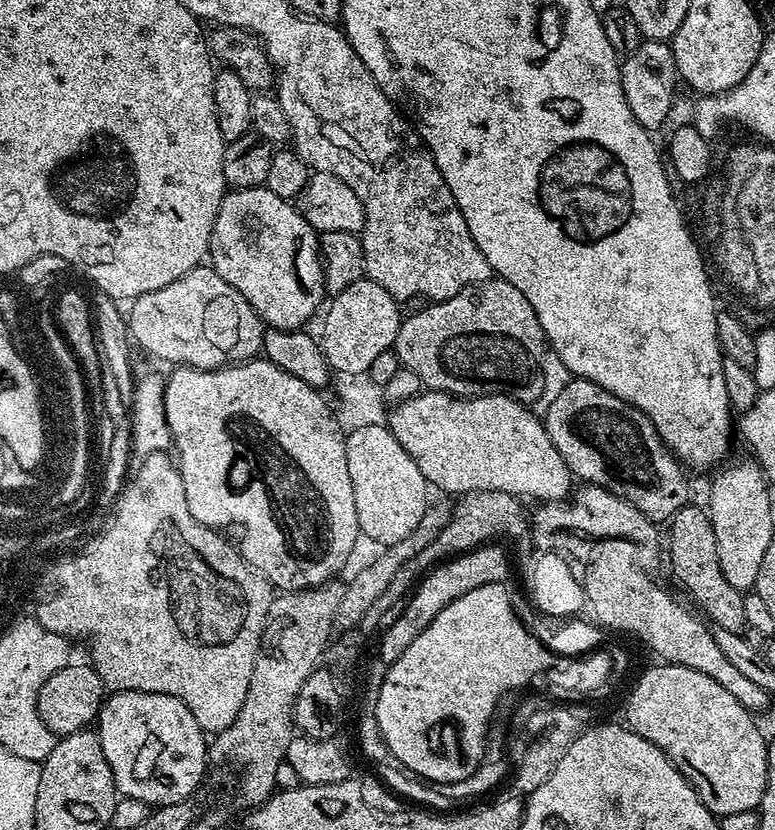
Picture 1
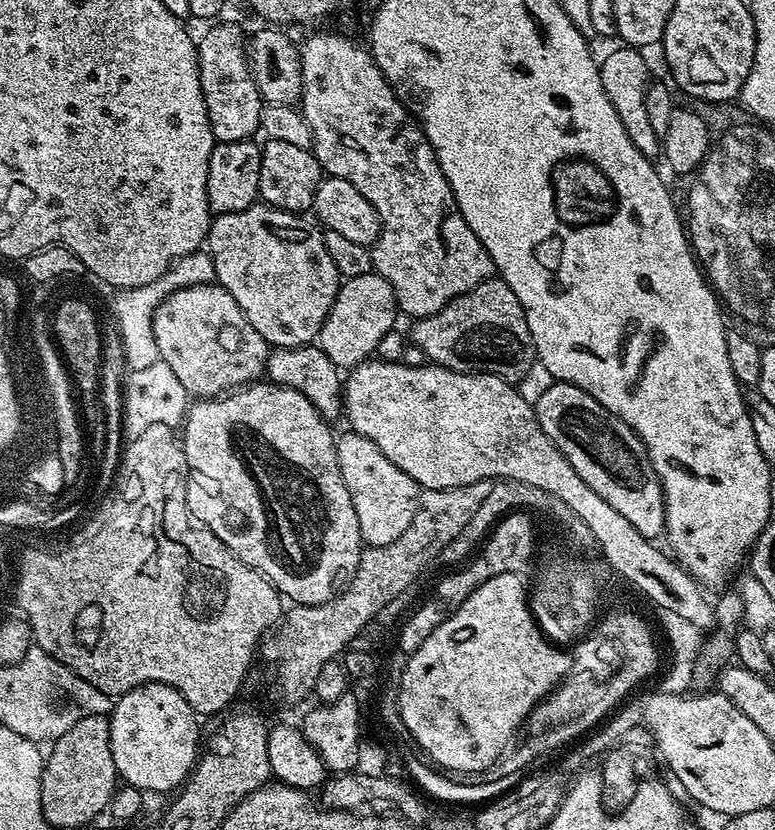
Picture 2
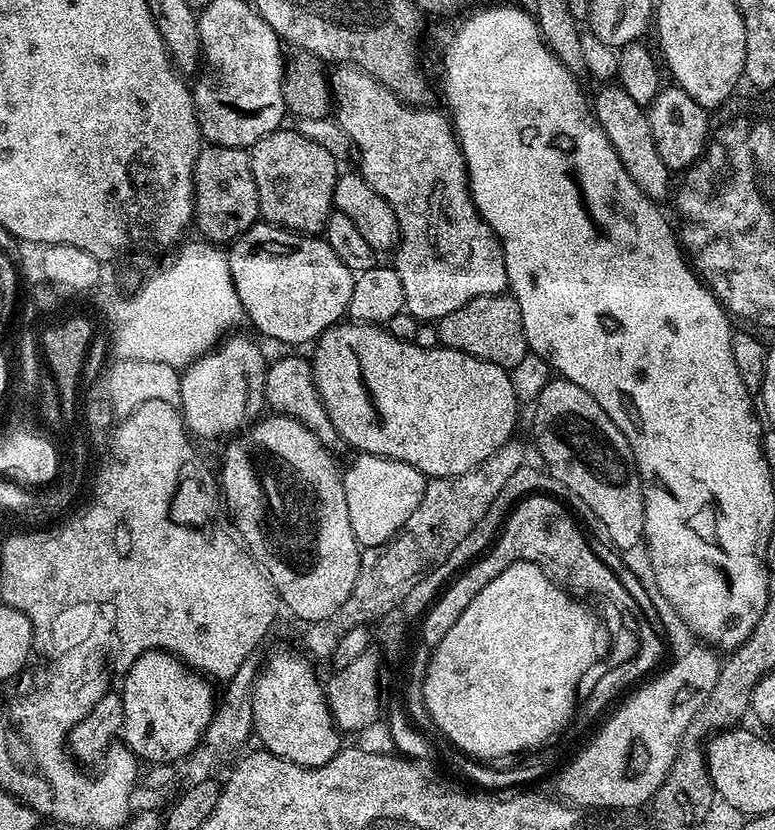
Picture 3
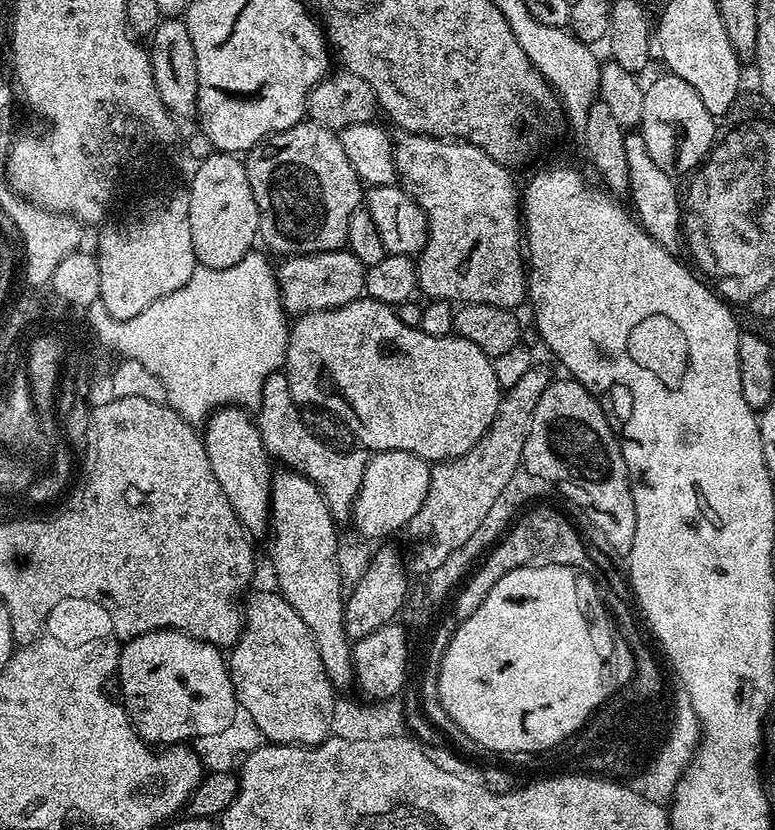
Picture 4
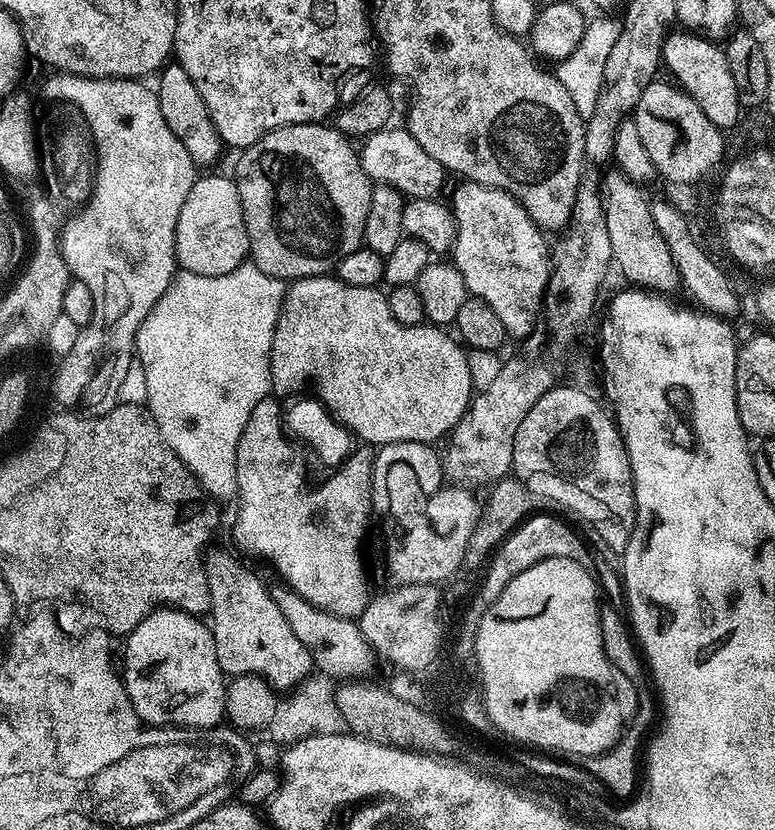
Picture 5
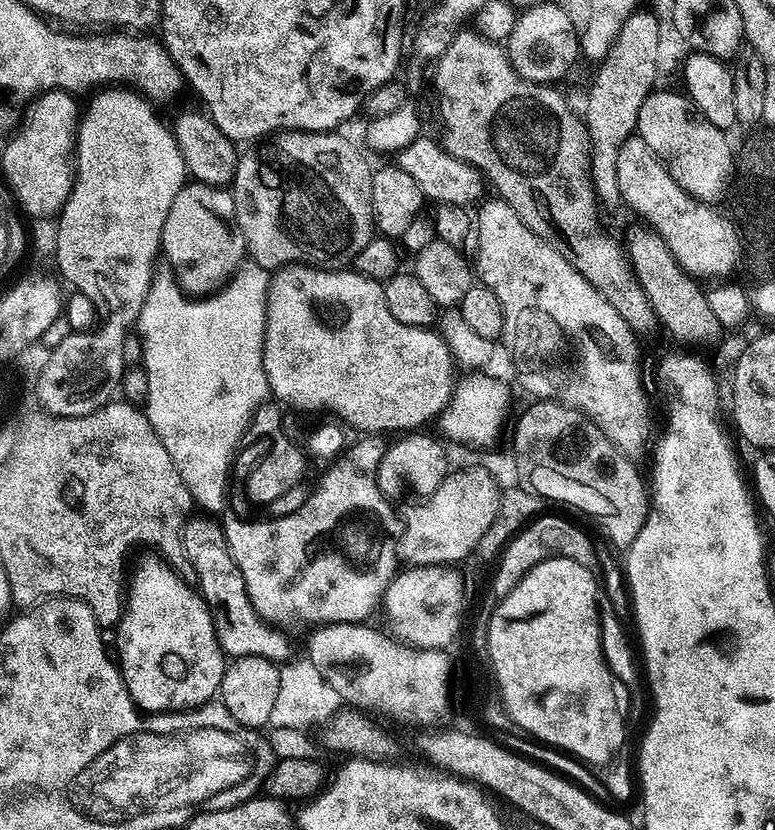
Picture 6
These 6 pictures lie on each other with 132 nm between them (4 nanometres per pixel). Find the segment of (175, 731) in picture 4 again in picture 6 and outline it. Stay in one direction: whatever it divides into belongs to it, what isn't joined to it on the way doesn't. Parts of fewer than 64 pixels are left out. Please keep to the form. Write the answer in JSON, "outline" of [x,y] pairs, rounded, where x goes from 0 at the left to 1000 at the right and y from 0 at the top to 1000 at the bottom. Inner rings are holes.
{"outline":[[[191,670],[187,675],[178,676],[170,694],[168,689],[160,741],[147,761],[150,781],[155,784],[152,804],[172,849],[191,860],[240,858],[270,847],[284,831],[292,792],[279,767],[268,727],[257,712],[244,704],[214,676],[205,675],[201,670]]]}

